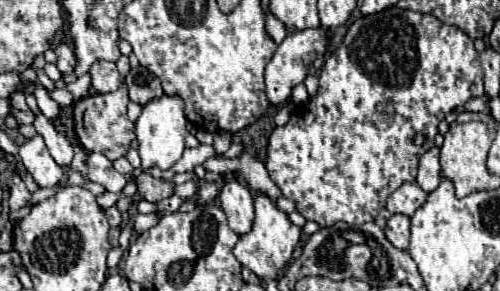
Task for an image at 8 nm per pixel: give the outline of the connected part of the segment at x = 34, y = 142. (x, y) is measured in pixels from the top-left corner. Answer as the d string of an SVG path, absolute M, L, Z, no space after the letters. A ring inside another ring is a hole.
M40 134L28 138L20 146L18 154L20 154L20 162L26 166L26 170L32 174L32 178L38 186L50 188L50 186L60 184L60 180L64 176L64 170L62 170L62 166L58 166L52 160L52 156L46 150L44 138Z

